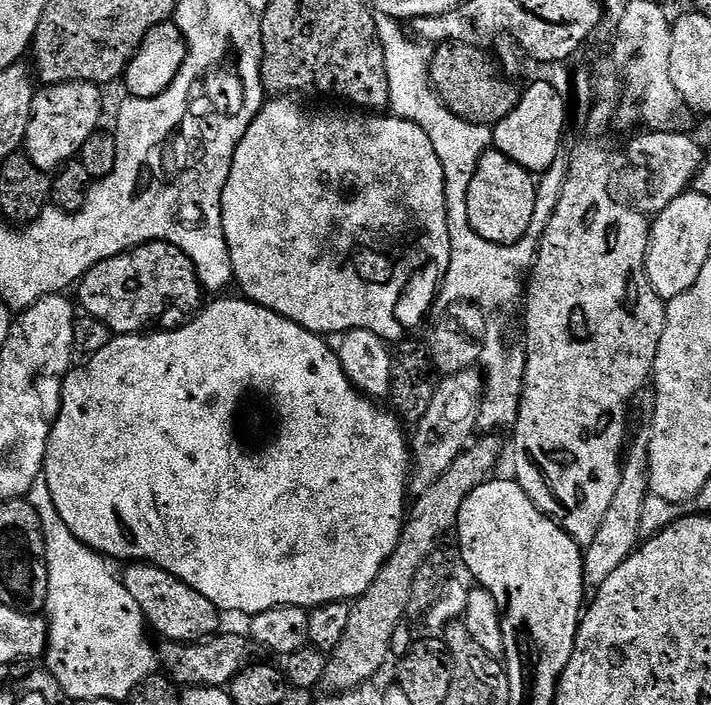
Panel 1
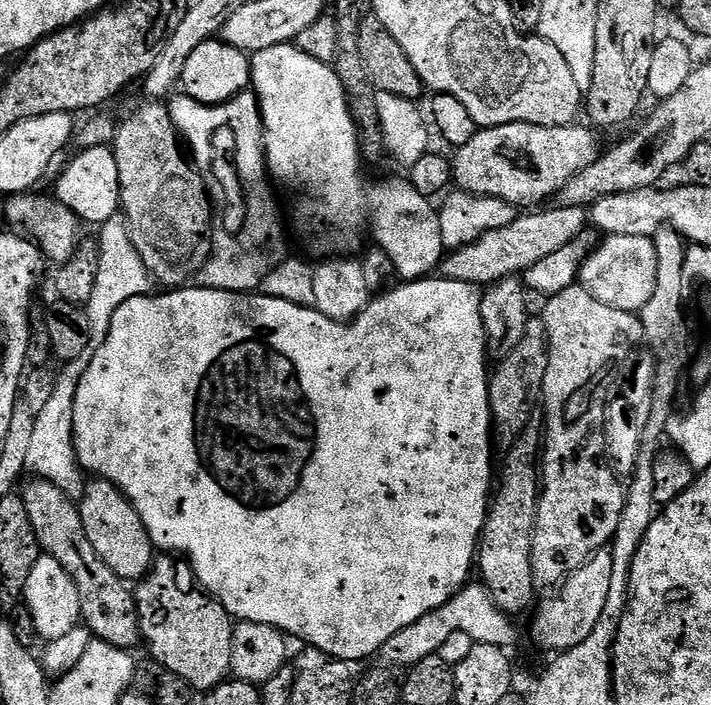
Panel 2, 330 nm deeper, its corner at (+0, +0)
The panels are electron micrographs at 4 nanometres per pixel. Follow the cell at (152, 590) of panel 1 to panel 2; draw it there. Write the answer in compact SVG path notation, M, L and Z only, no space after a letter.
M92 478L85 483L84 496L78 502L82 530L86 530L86 538L90 538L90 546L98 553L98 558L118 574L125 582L139 582L152 569L154 545L142 518L138 518L138 510L128 501L128 496L114 486L114 482Z

